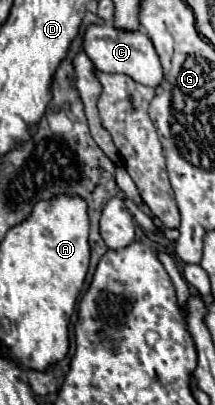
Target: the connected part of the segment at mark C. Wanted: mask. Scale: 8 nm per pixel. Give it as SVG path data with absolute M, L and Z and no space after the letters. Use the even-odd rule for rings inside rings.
M89 25L83 35L83 51L99 71L123 73L133 81L149 87L157 87L163 79L163 67L151 39L143 31L125 31L115 25Z

